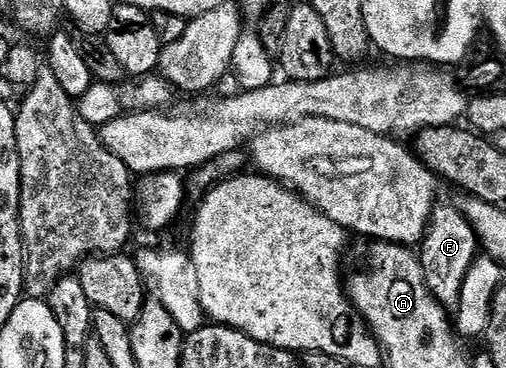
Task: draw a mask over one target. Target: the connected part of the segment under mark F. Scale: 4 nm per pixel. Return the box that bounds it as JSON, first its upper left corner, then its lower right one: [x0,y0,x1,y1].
[418,203,478,309]

